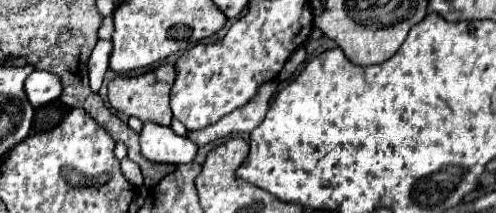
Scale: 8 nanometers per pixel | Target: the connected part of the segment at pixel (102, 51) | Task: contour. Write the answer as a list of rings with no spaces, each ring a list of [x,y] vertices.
[[[97,41],[93,53],[87,62],[89,86],[93,89],[93,93],[99,93],[101,83],[103,83],[103,75],[109,69],[109,57],[111,57],[111,49],[113,43],[111,41]]]

